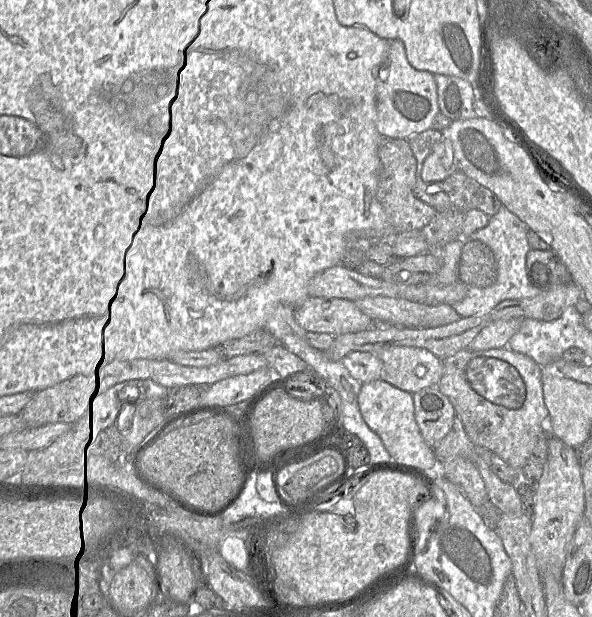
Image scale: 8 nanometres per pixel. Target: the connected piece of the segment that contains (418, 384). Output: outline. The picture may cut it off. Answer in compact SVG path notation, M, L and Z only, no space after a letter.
M399 346L376 356L383 364L381 379L411 394L437 386L443 375L442 360L424 348Z

